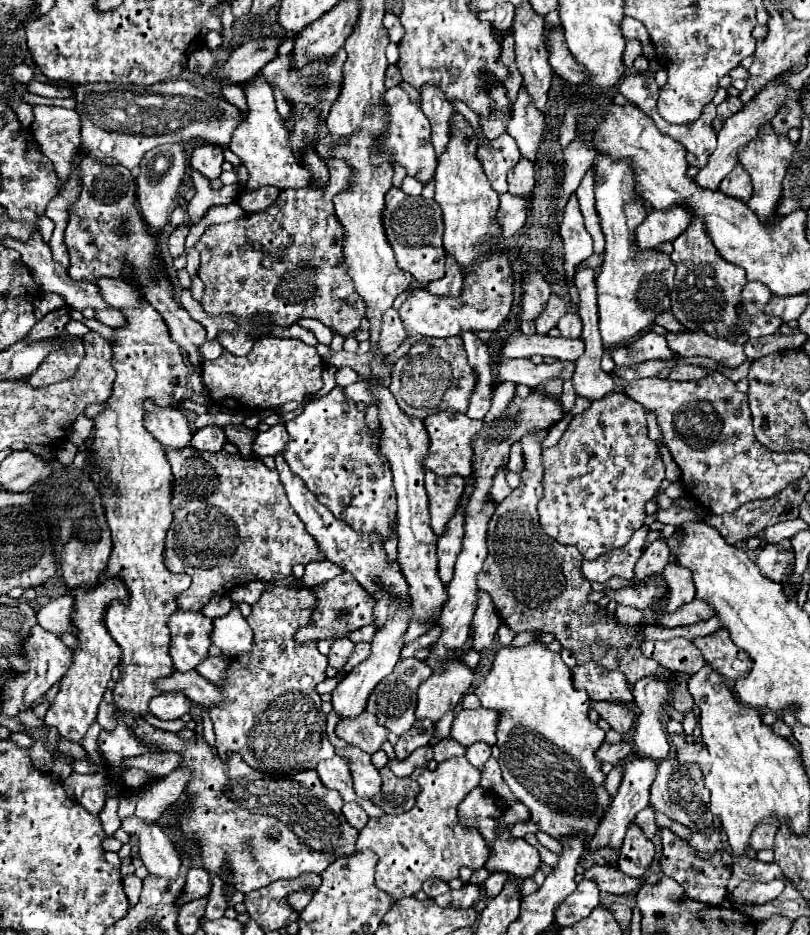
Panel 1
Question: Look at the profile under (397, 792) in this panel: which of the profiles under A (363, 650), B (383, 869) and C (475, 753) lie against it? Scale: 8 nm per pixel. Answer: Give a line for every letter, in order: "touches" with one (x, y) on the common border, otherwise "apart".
A: apart
B: touches (415, 799)
C: apart

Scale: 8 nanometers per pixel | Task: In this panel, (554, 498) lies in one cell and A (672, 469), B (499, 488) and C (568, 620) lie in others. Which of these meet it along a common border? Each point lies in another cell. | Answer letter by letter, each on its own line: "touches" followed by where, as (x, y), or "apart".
A: touches (662, 460)
B: apart
C: touches (540, 499)

